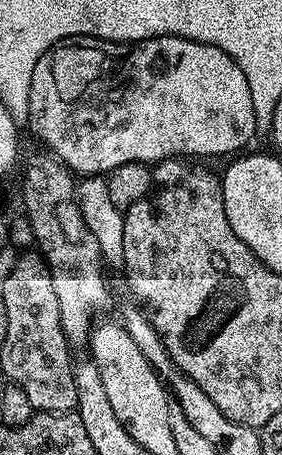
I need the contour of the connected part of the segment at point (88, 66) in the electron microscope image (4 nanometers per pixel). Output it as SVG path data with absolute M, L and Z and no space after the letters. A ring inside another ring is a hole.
M80 37L78 39L72 39L60 44L54 45L49 51L45 51L45 55L41 55L41 59L37 59L37 67L33 67L33 79L31 81L31 89L27 93L27 104L25 106L25 113L31 116L31 129L44 141L46 148L58 159L62 161L72 174L75 175L106 175L114 171L117 167L121 167L121 163L145 163L151 165L152 163L158 163L166 161L168 159L203 159L199 157L217 157L225 153L231 153L227 155L235 155L240 151L246 150L247 145L255 137L255 129L260 128L257 115L253 111L253 95L249 91L249 79L245 79L245 71L241 71L241 67L237 67L237 63L229 55L225 55L225 51L221 51L217 47L212 45L206 45L205 43L197 43L196 41L190 41L184 37L150 37L144 41L133 41L130 43L124 43L122 41L101 41L98 37Z

